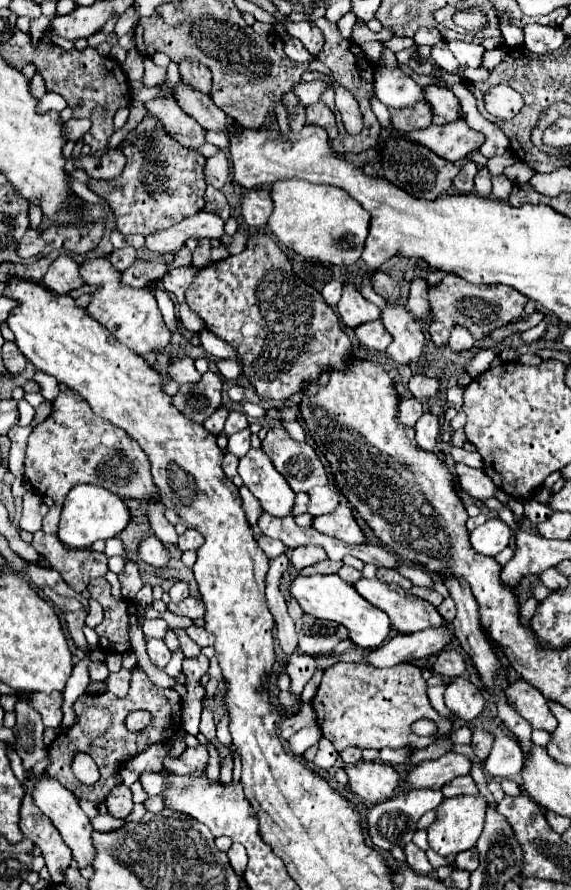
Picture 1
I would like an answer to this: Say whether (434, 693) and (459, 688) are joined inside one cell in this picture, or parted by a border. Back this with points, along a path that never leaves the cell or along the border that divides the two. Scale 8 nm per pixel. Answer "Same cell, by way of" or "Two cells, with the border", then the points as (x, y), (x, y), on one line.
Two cells, with the border (445, 686), (444, 701), (446, 707), (451, 712)

